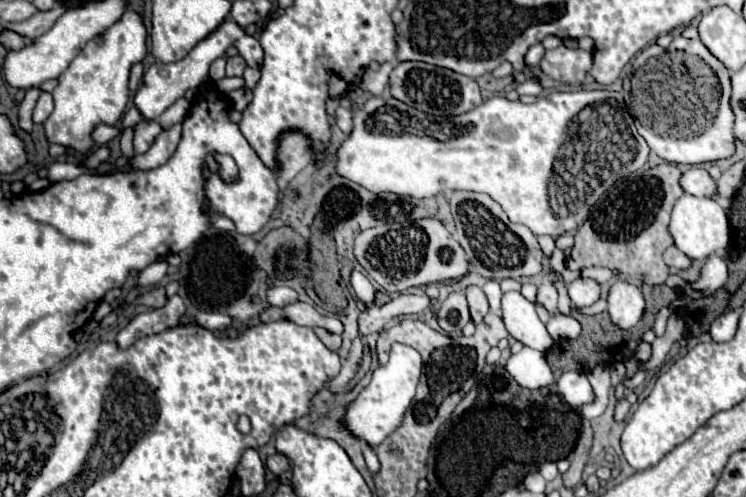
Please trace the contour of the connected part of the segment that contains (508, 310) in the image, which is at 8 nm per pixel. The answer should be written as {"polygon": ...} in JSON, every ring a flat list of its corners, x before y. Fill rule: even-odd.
{"polygon":[[506,292,502,296,502,320,508,334,524,346,536,348,540,352,548,352,552,348,554,338,540,322,536,306,520,292]]}

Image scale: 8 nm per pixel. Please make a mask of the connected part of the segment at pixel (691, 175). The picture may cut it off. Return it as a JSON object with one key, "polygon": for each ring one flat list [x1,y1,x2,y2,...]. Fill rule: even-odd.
{"polygon":[[694,166,694,168,686,170,682,174,680,186,684,188,684,192,688,192,692,196,706,196,706,198,710,198,710,196,718,194,716,180,708,174,708,170,704,170,700,166]]}

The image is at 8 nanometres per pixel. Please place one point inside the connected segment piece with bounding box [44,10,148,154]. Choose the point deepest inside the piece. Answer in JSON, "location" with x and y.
{"location":[94,89]}

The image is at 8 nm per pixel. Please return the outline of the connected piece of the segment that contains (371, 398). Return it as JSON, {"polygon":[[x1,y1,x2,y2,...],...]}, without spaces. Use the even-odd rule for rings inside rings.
{"polygon":[[396,343,391,348,390,359,386,366,376,368,372,374,370,384,352,400,346,408,346,414,342,418,342,426,358,440,366,442,370,448,376,448,386,436,390,436,396,426,404,420,404,410,408,410,412,404,421,376,422,358,412,350,412,346]]}

